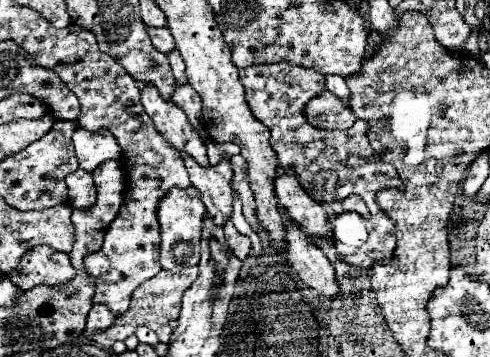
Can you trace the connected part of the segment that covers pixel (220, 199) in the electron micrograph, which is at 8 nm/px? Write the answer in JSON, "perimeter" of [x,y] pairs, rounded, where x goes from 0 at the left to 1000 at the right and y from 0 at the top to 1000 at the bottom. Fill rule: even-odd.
{"perimeter":[[[376,429],[376,462],[388,490],[392,518],[412,541],[412,563],[424,585],[424,602],[441,630],[457,630],[473,602],[473,468],[465,451],[449,451],[441,462],[412,468],[392,440]]]}

